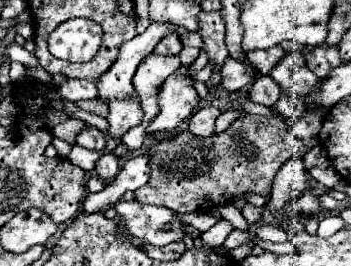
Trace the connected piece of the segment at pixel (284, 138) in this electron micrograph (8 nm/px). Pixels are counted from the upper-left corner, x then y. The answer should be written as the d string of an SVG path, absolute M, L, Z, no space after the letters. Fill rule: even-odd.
M274 114L242 116L234 120L228 130L210 138L180 132L148 150L152 174L148 184L136 190L136 200L164 206L174 212L202 212L228 202L236 194L258 192L268 198L278 168L292 158L288 136L288 126Z

